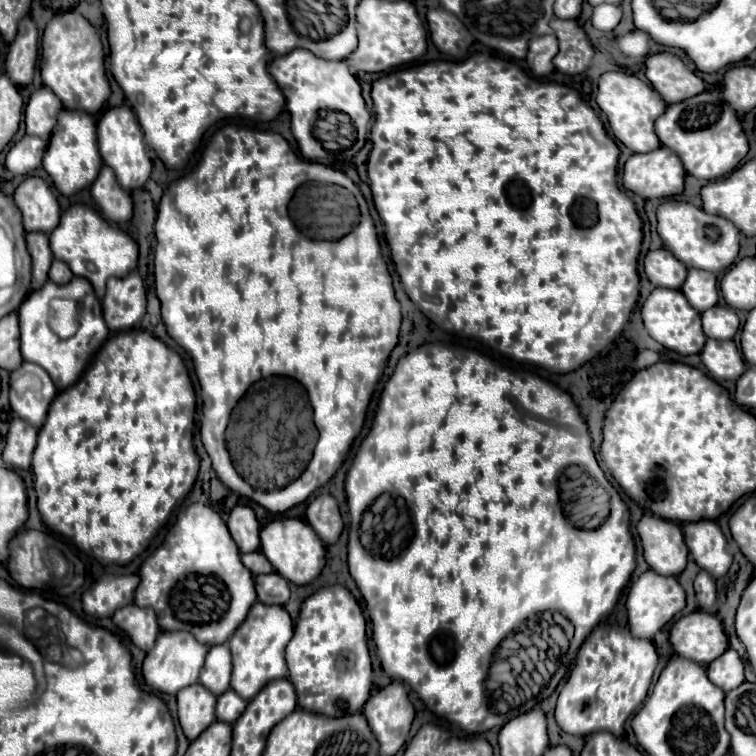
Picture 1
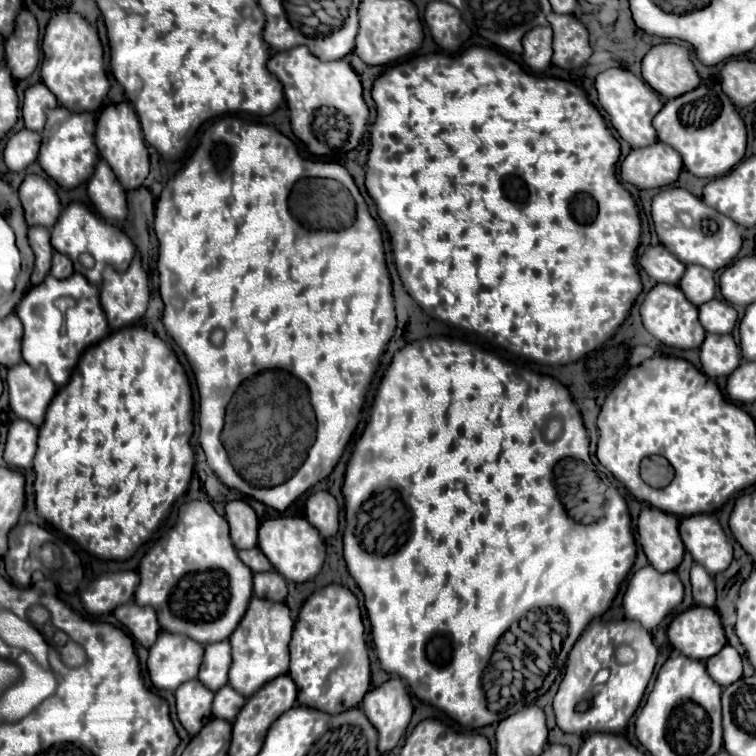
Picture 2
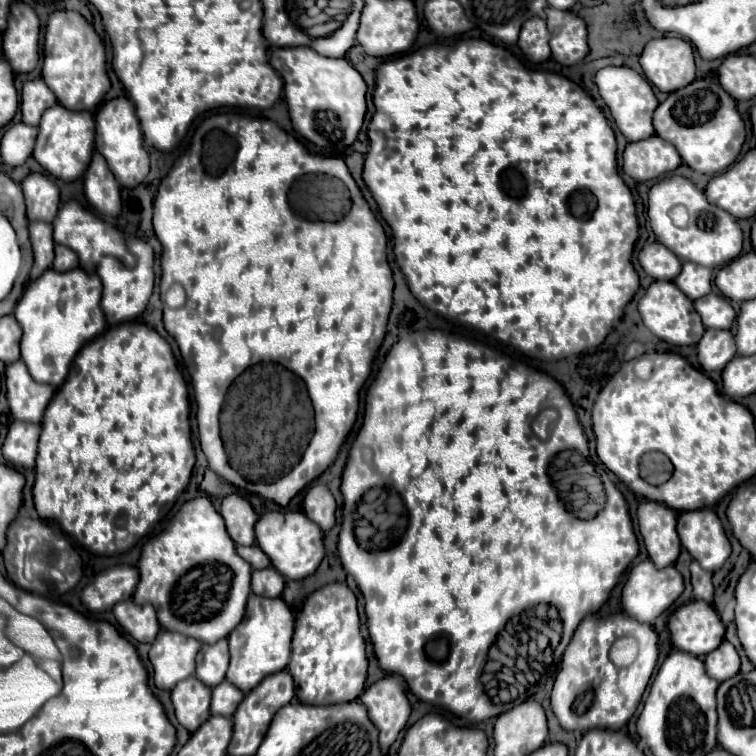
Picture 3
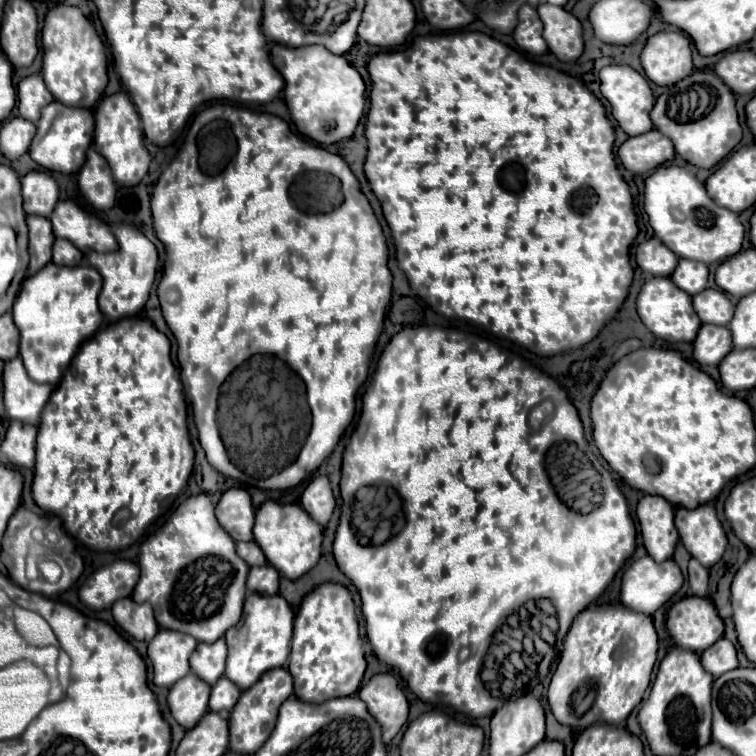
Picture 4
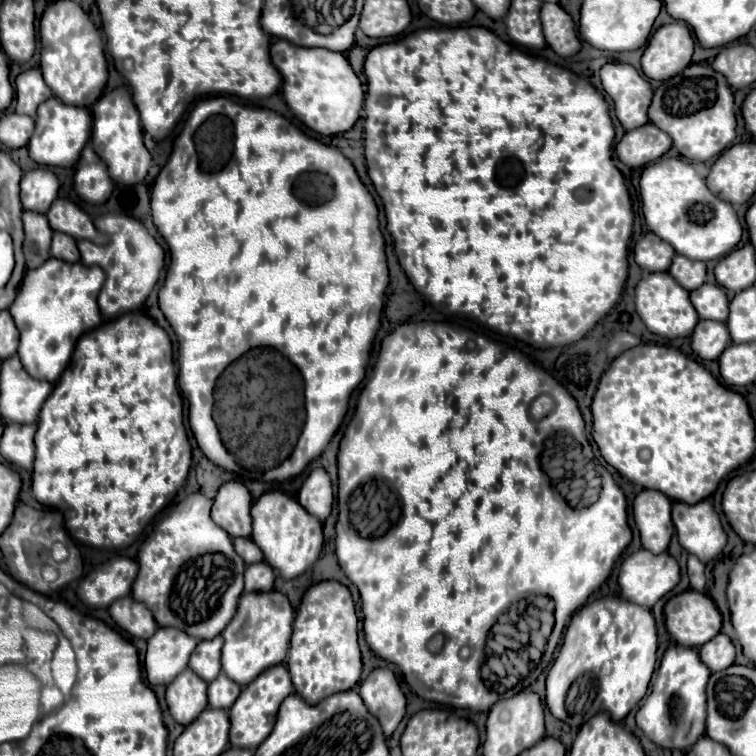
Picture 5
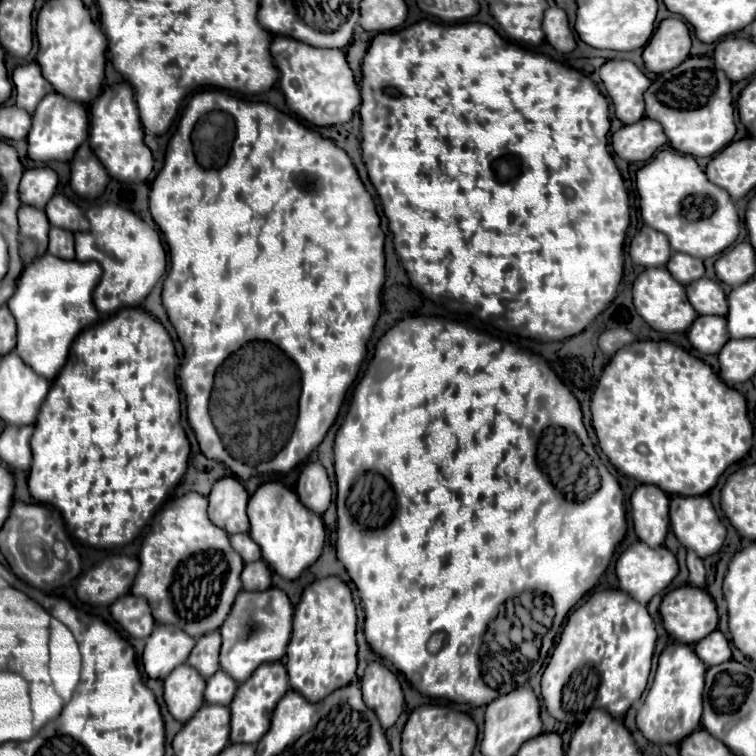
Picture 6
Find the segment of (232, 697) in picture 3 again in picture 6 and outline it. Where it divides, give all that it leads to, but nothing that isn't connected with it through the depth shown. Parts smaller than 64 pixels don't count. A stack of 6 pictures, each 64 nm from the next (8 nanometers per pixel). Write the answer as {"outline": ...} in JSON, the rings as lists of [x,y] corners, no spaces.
{"outline":[[[218,670],[212,678],[208,678],[204,698],[208,704],[228,706],[232,702],[232,696],[236,694],[236,688],[238,688],[238,684],[226,672]]]}

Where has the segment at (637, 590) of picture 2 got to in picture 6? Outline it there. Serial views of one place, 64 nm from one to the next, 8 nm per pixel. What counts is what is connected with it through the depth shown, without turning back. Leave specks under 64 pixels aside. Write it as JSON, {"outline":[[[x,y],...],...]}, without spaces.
{"outline":[[[636,542],[628,550],[624,550],[616,562],[616,576],[620,590],[628,592],[634,600],[640,600],[642,604],[648,604],[656,594],[666,590],[670,582],[676,578],[676,574],[678,574],[678,562],[674,554],[664,546],[650,548],[644,542]]]}

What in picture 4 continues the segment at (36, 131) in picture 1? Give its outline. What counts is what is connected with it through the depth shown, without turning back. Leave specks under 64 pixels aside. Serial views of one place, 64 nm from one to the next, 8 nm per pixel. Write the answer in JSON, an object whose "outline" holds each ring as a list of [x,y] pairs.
{"outline":[[[40,74],[28,76],[18,84],[18,112],[34,124],[38,122],[44,104],[50,104],[52,100],[54,96],[48,92]]]}

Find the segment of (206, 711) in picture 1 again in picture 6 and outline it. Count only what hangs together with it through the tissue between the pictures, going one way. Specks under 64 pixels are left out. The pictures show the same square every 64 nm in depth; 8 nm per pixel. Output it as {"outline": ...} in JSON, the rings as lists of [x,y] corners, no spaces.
{"outline":[[[182,664],[164,680],[164,700],[178,722],[188,722],[204,704],[206,680],[190,666]]]}

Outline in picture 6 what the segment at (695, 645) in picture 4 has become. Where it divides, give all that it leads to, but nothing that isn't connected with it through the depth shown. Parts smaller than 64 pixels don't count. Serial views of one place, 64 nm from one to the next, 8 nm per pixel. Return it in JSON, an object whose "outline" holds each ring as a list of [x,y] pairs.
{"outline":[[[696,586],[666,594],[660,604],[660,614],[666,632],[688,646],[694,646],[718,628],[718,612],[712,596]]]}

